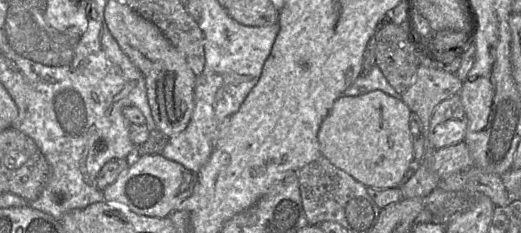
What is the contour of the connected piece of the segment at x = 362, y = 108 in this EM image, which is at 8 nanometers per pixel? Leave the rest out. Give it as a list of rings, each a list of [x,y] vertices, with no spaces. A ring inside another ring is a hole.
[[[381,90],[358,96],[342,95],[335,101],[318,131],[322,157],[366,187],[399,187],[406,172],[415,165],[410,113],[401,99]]]

